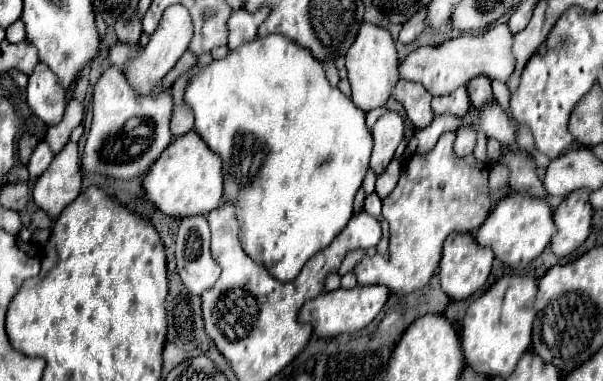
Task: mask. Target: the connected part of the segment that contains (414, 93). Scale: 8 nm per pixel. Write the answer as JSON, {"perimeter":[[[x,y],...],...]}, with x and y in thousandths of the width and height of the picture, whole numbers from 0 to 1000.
{"perimeter":[[[662,210],[655,220],[655,231],[648,236],[648,257],[668,273],[675,310],[685,320],[685,331],[692,341],[708,336],[715,325],[715,315],[718,315],[718,294],[711,283],[715,247],[701,226],[688,220],[688,215]]]}

